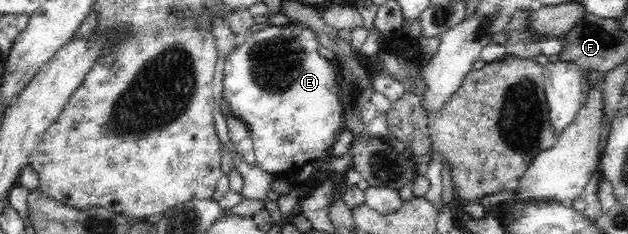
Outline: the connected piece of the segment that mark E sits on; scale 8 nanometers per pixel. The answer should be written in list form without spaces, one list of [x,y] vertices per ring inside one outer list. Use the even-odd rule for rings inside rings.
[[[298,21],[290,22],[289,25],[271,25],[254,33],[249,33],[246,37],[241,38],[237,47],[225,58],[223,70],[224,92],[222,97],[230,107],[230,113],[235,118],[247,125],[248,131],[252,134],[254,140],[254,152],[251,153],[255,158],[255,166],[272,176],[274,175],[294,175],[300,171],[307,163],[315,160],[322,160],[330,155],[330,151],[338,136],[344,130],[343,111],[344,106],[340,97],[340,83],[337,78],[337,68],[334,61],[326,59],[320,55],[320,43],[316,38],[316,33],[309,29],[308,26]]]

